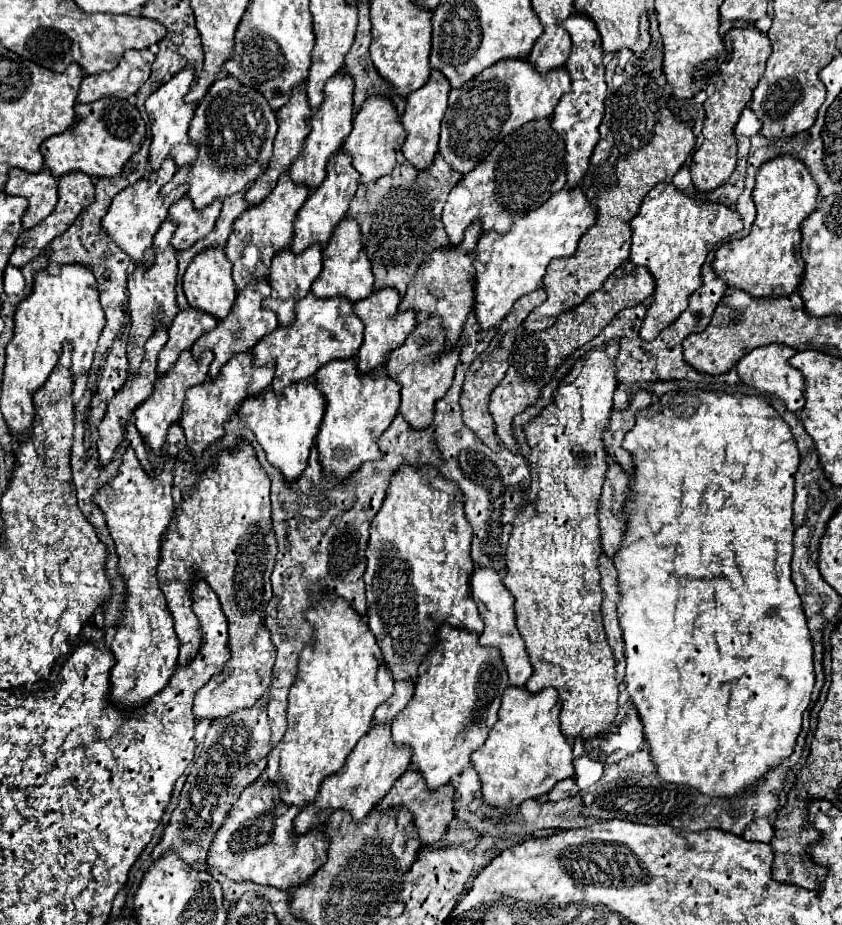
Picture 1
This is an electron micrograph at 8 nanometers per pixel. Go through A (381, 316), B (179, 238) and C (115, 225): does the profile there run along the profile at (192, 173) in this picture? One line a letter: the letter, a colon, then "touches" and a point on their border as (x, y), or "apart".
A: apart
B: touches (205, 207)
C: touches (173, 188)

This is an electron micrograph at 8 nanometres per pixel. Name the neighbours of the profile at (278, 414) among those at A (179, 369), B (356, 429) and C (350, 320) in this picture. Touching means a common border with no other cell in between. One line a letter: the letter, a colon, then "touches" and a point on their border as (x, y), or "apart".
A: apart
B: touches (324, 410)
C: touches (290, 384)

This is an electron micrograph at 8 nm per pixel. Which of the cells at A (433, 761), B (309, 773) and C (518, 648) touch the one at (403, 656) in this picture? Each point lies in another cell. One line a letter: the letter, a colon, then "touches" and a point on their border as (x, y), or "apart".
A: touches (437, 641)
B: touches (379, 647)
C: touches (475, 601)

